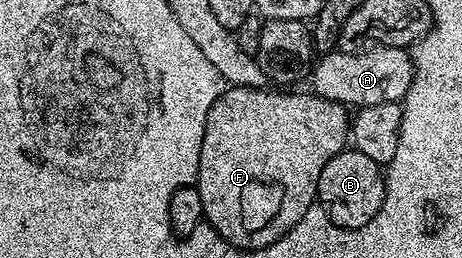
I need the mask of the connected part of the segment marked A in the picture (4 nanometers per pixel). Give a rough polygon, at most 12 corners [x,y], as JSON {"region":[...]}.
{"region":[[402,46],[326,51],[309,74],[348,108],[402,103],[415,74]]}

